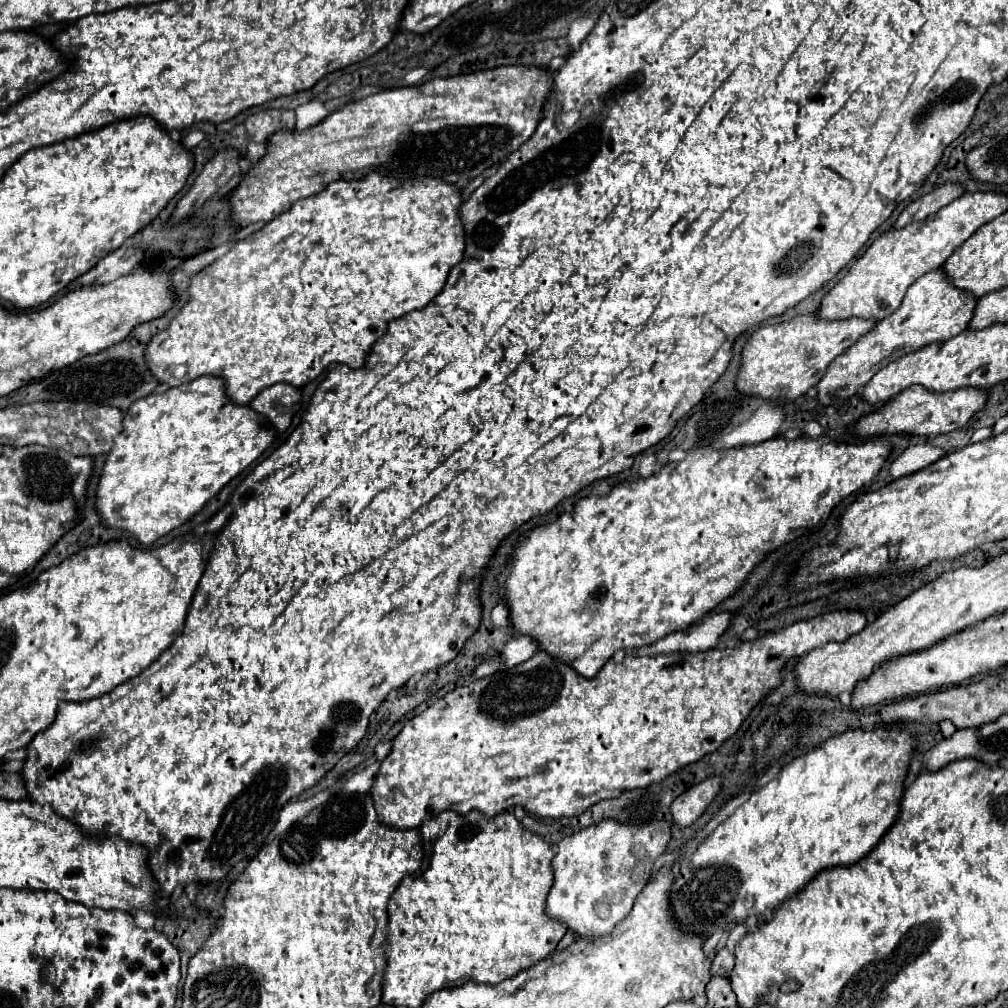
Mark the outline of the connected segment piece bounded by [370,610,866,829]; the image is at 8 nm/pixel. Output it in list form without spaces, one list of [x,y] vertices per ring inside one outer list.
[[[841,610],[830,611],[826,615],[818,615],[812,617],[808,621],[798,621],[790,627],[784,627],[780,631],[772,631],[768,635],[758,637],[756,641],[748,641],[748,643],[740,643],[734,649],[708,649],[708,651],[700,651],[700,653],[672,653],[672,655],[652,655],[652,657],[640,657],[640,655],[626,655],[626,659],[622,663],[616,661],[608,661],[600,673],[592,679],[584,679],[582,675],[578,675],[572,667],[554,661],[548,653],[538,651],[534,657],[530,657],[528,661],[512,667],[512,669],[504,669],[498,671],[490,677],[478,679],[470,685],[464,687],[456,687],[454,691],[446,693],[442,699],[438,699],[434,705],[430,705],[424,713],[412,717],[404,729],[394,737],[392,741],[392,749],[388,753],[388,757],[380,763],[380,773],[376,773],[374,785],[370,789],[370,797],[374,801],[378,819],[392,827],[392,829],[418,829],[424,821],[444,813],[444,811],[456,811],[458,815],[468,815],[468,811],[480,811],[488,817],[494,817],[502,811],[508,811],[516,805],[522,805],[528,813],[538,815],[538,817],[574,817],[584,813],[590,805],[598,803],[600,799],[612,799],[618,797],[622,791],[628,789],[636,789],[636,787],[648,787],[650,783],[658,783],[664,777],[668,777],[670,773],[696,763],[698,759],[702,759],[706,753],[716,751],[728,737],[732,737],[742,721],[750,715],[752,707],[772,689],[776,689],[782,683],[780,677],[780,669],[782,665],[792,659],[792,657],[802,657],[812,649],[824,647],[830,641],[846,641],[848,637],[860,633],[866,625],[866,617],[859,610]]]

